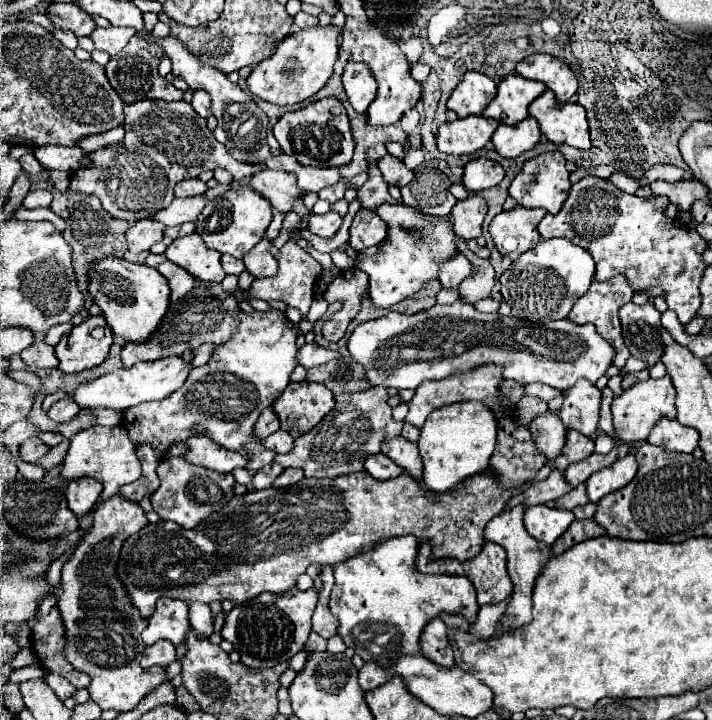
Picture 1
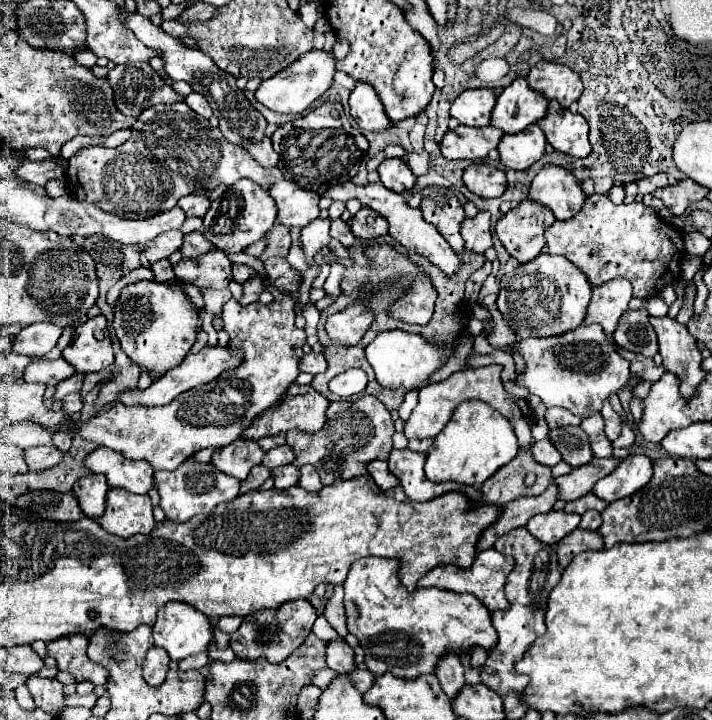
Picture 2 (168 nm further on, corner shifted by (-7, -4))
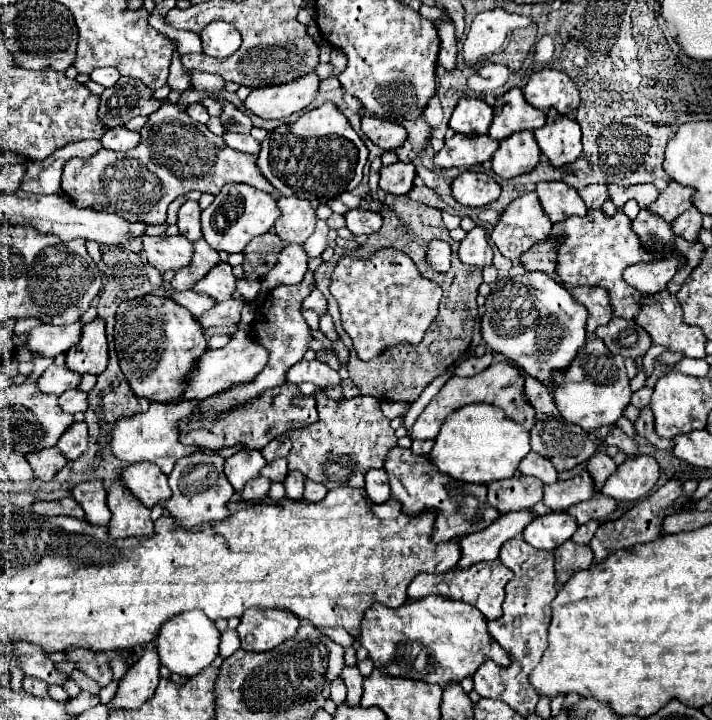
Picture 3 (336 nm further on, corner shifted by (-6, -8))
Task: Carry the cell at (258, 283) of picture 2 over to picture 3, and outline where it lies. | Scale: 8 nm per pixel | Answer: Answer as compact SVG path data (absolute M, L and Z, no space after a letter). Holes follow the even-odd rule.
M228 299L218 303L216 307L212 307L210 311L202 313L202 317L198 317L198 323L202 325L202 329L208 327L224 327L224 325L234 325L240 321L240 311L242 311L244 303L238 299Z

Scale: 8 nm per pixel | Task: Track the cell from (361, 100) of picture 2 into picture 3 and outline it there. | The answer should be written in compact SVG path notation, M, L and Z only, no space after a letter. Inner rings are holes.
M362 117L362 131L372 143L376 143L384 151L394 151L402 147L408 137L408 131L402 125L382 121L376 117Z

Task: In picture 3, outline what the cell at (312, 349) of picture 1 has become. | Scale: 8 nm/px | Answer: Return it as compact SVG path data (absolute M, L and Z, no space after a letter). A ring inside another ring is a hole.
M300 361L296 363L288 373L286 373L286 381L288 383L304 383L304 381L310 381L314 383L316 387L320 389L326 389L326 387L332 387L332 385L338 385L340 383L340 375L328 367L326 363L322 361Z

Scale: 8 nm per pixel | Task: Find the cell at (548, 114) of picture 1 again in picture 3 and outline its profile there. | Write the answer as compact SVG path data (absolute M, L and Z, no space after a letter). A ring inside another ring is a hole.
M556 109L548 111L546 125L536 129L534 137L540 145L540 151L554 167L562 167L576 161L582 151L580 125L566 115L560 115Z

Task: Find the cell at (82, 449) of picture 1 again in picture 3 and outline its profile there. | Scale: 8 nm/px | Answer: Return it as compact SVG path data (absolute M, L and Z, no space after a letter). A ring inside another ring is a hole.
M148 461L126 467L120 479L148 509L152 509L156 503L162 503L164 499L170 499L172 495L166 475Z

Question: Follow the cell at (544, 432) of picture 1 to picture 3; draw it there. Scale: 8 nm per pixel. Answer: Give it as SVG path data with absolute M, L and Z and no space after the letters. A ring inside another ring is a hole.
M528 453L526 459L520 463L518 471L528 477L538 477L542 483L556 483L558 481L558 473L556 473L554 465L536 453Z

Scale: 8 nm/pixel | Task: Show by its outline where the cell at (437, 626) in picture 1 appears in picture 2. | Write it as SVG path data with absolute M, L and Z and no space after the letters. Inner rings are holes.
M447 651L437 667L435 667L435 675L443 687L443 691L453 699L457 695L457 691L463 687L465 677L463 677L463 665L459 661L459 655L455 651Z

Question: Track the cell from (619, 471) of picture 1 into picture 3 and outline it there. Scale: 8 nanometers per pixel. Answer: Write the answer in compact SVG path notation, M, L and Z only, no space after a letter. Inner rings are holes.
M636 455L626 459L608 477L602 493L618 501L638 501L648 495L660 477L660 467L654 457Z

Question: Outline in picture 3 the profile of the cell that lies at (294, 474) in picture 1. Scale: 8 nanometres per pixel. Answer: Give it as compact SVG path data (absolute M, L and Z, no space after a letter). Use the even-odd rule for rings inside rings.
M306 479L306 491L304 491L306 501L320 501L320 499L324 499L326 493L328 493L328 489L322 483Z

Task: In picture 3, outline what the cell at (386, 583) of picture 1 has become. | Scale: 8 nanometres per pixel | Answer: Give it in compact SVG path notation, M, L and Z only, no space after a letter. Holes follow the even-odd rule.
M428 595L412 603L408 601L398 609L380 603L372 605L362 619L360 645L366 647L374 665L384 667L390 675L436 683L440 687L472 677L486 659L492 659L500 667L510 665L506 651L488 635L484 615L464 601L450 601L440 595Z

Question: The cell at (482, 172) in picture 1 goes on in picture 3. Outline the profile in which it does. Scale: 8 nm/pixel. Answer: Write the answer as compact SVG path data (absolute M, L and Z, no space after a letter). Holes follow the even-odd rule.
M464 171L452 181L452 197L466 207L486 207L500 195L500 185L486 173Z

